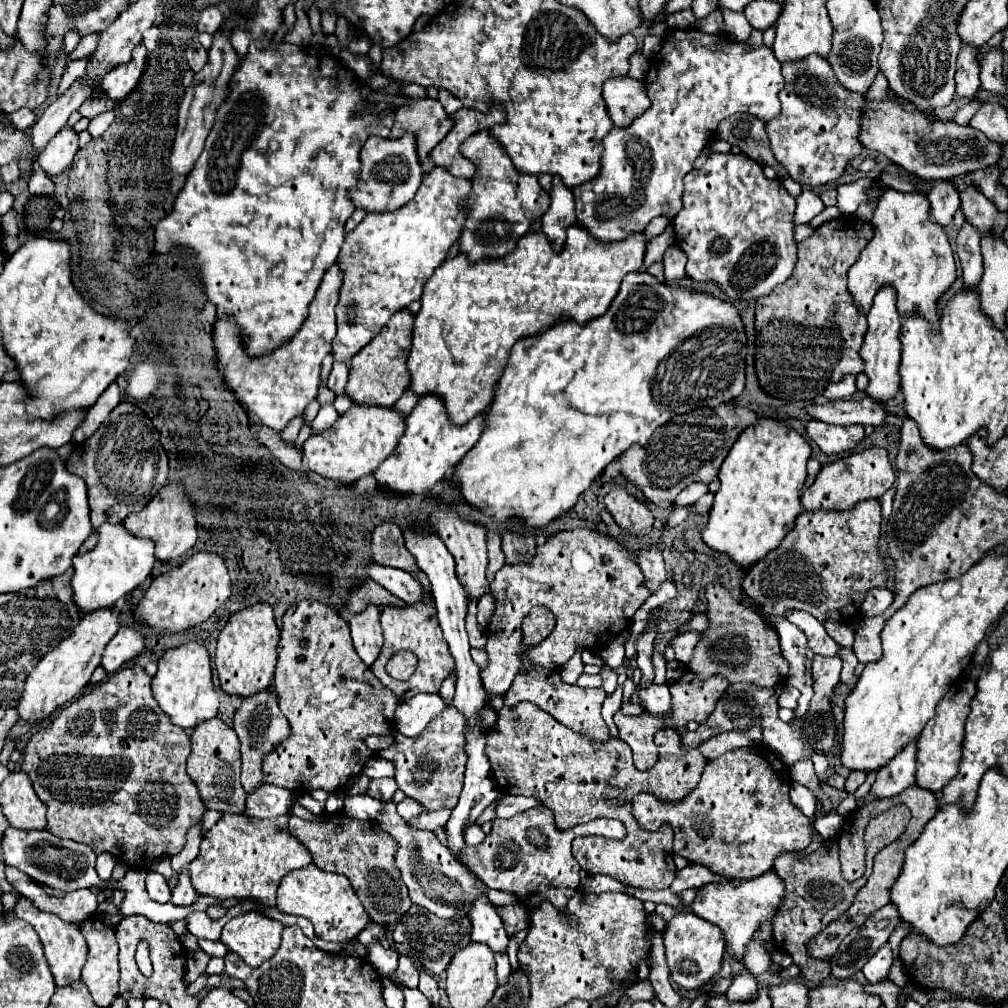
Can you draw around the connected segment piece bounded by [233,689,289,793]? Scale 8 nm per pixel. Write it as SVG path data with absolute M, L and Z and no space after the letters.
M265 689L265 693L255 693L253 697L243 699L241 707L235 711L235 717L233 717L233 729L241 741L241 759L243 759L241 785L249 793L257 785L261 785L263 755L267 755L277 743L281 743L289 735L289 723L277 705L277 695L271 689Z

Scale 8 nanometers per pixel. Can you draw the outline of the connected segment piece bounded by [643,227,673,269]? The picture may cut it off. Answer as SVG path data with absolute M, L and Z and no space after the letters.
M667 227L661 235L653 237L653 239L649 241L649 247L647 247L647 253L645 253L643 269L645 269L647 265L655 263L655 261L661 261L661 257L663 257L663 253L665 253L665 249L667 249L671 243L673 243L673 229L671 229L671 227Z

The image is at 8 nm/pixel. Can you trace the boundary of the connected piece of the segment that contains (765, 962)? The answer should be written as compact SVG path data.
M772 923L763 924L763 929L755 933L755 939L749 945L749 951L745 955L745 969L751 975L755 975L755 977L759 977L763 973L769 973L771 971L771 965L773 965L771 955L767 955L762 947L762 942L772 937L771 928Z

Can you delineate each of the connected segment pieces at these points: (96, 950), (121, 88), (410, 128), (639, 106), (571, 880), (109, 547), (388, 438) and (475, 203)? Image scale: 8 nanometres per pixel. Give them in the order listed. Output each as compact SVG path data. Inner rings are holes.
M89 917L81 923L81 933L89 945L81 981L87 985L93 1001L101 1007L107 1007L119 993L119 949L115 929L101 921L101 917Z
M141 43L137 45L137 49L133 49L133 59L129 63L119 65L117 69L105 73L105 81L101 81L101 89L113 101L125 99L139 85L145 63L147 63L147 47Z
M407 97L405 105L397 105L395 109L395 125L391 127L389 139L399 139L405 133L415 133L419 143L419 161L423 171L429 173L431 161L425 161L431 153L433 145L437 145L453 127L453 119L447 115L445 107L439 99L431 97Z
M611 77L603 85L603 99L611 121L617 127L627 127L637 115L641 115L649 105L643 81L633 77Z
M537 805L529 811L519 813L517 817L511 817L507 821L493 821L491 833L485 837L483 843L477 847L467 847L463 851L461 861L477 873L477 877L491 889L511 891L519 897L519 901L525 907L535 907L543 899L553 901L557 905L565 905L569 897L579 887L579 863L571 855L571 841L579 835L603 835L609 839L620 840L625 837L625 825L615 819L595 819L589 823L583 823L573 829L557 829L553 811L545 805ZM535 827L543 835L547 835L547 847L541 851L533 843L527 841L527 831ZM533 897L539 897L541 901L529 901Z
M103 523L95 535L99 539L97 545L91 551L73 557L73 597L83 613L115 605L119 597L127 595L151 573L155 563L153 541L133 537L133 533L129 533L123 523Z
M351 403L351 407L337 417L337 421L321 431L311 435L303 445L303 455L311 471L327 477L331 481L351 485L363 475L373 473L397 447L401 439L401 429L405 429L405 415L395 407Z
M489 129L469 137L461 145L461 153L477 165L473 193L467 199L471 213L459 239L461 251L467 253L471 261L479 261L483 257L503 257L515 249L517 239L529 231L531 221L547 211L549 193L539 185L535 175L523 175L513 169L513 161L509 161L509 155Z

